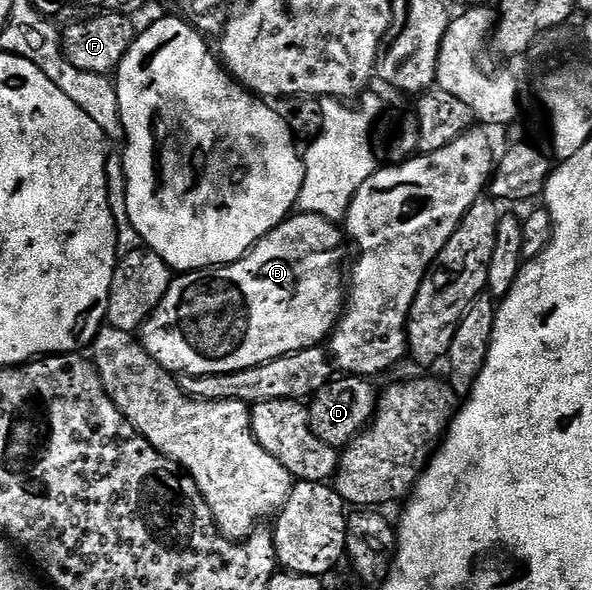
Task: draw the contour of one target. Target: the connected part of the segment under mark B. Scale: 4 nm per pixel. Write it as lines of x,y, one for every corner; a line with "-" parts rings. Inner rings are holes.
293,214
288,220
282,222
278,228
273,228
261,239
250,252
234,264
223,264
215,268
203,268
199,272
182,272
171,282
163,302
159,302
157,309
150,314
139,332
141,344
155,358
155,362
162,364
168,372
181,376
214,376
215,374
227,374
247,370
251,366
259,366
271,362
275,358
283,358
292,352
298,352
304,348
316,348
322,342
330,339
331,333
337,327
338,320
343,315
343,305
347,300
347,292
343,287
343,272
337,265
337,256
333,251
341,244
343,232
336,223
319,216

